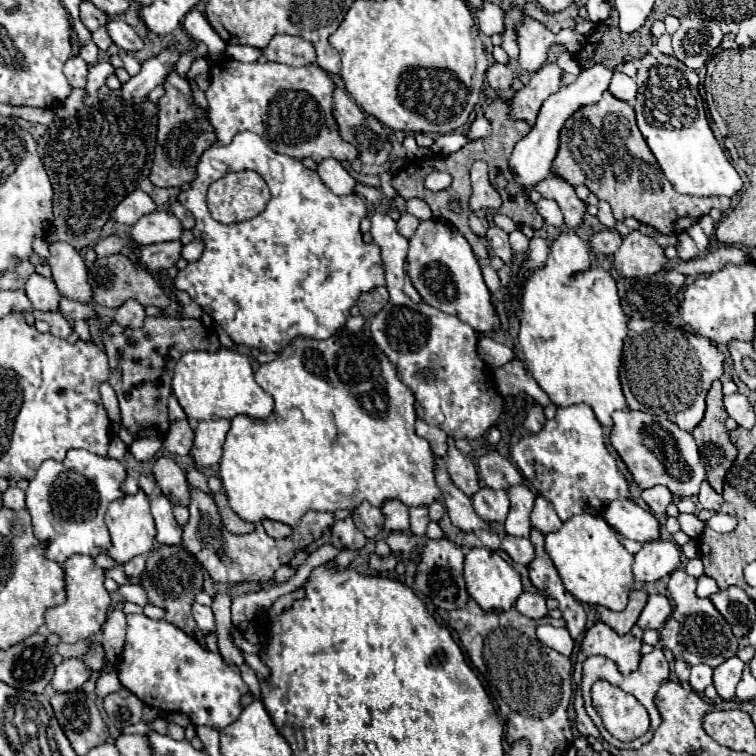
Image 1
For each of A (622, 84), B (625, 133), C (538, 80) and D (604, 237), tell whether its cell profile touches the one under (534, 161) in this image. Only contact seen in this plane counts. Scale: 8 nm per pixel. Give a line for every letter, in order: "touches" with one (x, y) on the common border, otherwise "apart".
A: touches (610, 79)
B: touches (564, 123)
C: touches (542, 104)
D: apart

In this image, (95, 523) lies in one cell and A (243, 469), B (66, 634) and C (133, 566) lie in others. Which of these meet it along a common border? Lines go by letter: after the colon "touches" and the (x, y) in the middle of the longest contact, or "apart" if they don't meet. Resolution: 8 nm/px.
A: apart
B: touches (77, 554)
C: apart

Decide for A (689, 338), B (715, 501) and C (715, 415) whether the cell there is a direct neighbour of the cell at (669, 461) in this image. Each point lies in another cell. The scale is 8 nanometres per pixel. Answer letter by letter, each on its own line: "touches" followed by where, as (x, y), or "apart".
A: touches (661, 417)
B: touches (700, 486)
C: touches (700, 455)

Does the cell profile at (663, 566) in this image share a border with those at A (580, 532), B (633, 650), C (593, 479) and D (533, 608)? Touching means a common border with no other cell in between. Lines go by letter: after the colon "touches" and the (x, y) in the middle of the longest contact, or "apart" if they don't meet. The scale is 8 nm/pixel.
A: touches (632, 569)
B: apart
C: apart
D: apart

